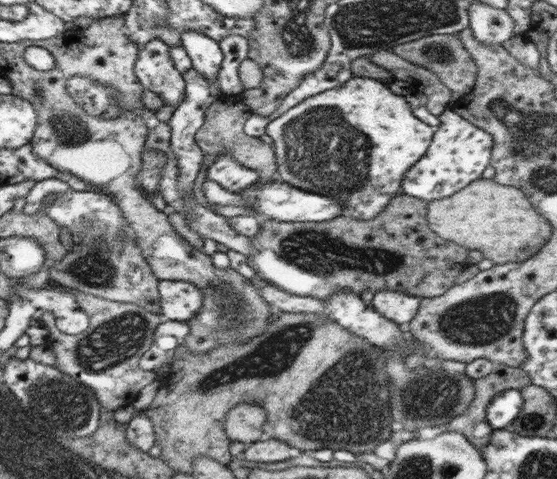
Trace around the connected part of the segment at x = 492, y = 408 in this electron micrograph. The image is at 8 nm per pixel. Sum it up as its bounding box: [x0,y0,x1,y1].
[486,390,523,430]

